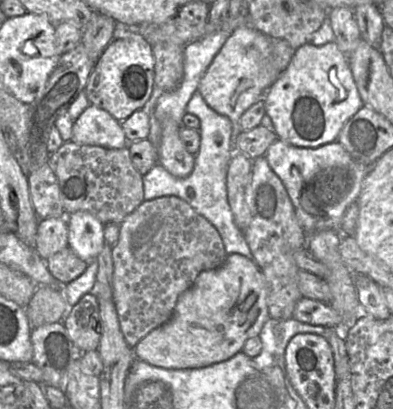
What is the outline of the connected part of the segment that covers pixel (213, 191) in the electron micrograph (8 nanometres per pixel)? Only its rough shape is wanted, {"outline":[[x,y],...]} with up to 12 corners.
{"outline":[[198,90],[194,168],[178,178],[156,163],[144,200],[176,196],[216,228],[228,255],[252,259],[227,200],[231,121]]}

